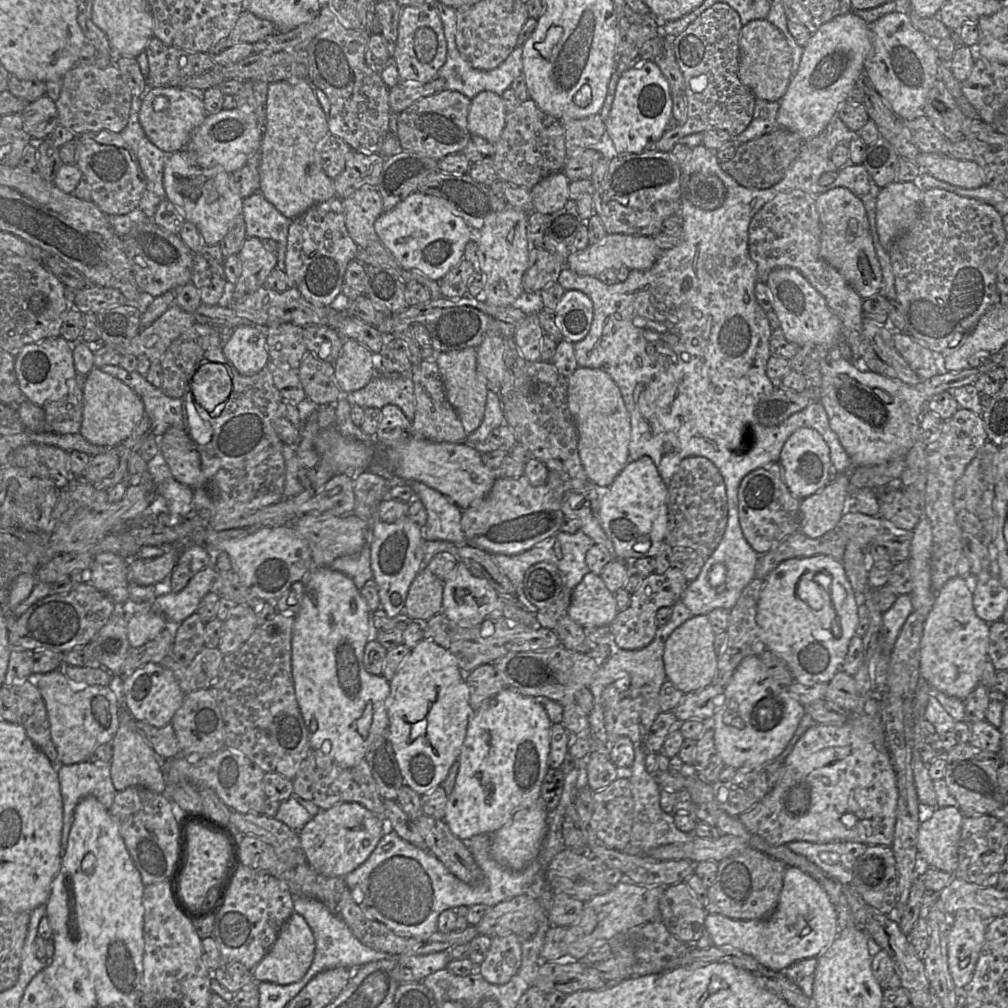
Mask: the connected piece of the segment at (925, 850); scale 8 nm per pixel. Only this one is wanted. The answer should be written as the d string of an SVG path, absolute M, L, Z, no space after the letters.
M948 806L936 808L928 820L920 823L917 836L918 869L927 866L950 874L955 872L963 817L959 808Z

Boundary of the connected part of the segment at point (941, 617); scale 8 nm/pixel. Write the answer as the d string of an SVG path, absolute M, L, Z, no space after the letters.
M960 576L949 579L937 592L928 614L920 642L920 677L940 692L965 700L979 685L988 660L990 624L979 618L973 605L973 593Z

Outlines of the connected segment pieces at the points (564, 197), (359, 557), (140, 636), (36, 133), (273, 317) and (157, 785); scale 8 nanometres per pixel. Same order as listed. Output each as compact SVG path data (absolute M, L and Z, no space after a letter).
M562 171L542 178L530 189L533 210L552 214L563 208L569 199L569 183L570 180Z
M368 523L367 542L361 551L352 555L341 556L335 559L329 565L331 569L342 572L343 574L350 577L358 590L361 590L368 580L373 579L370 559L371 541L372 533Z
M153 611L135 613L127 624L127 638L133 648L156 638L165 628L165 618Z
M47 95L29 103L21 114L23 129L33 139L45 139L58 124L56 101Z
M226 283L225 293L219 304L223 307L230 307L241 316L261 328L268 328L284 323L292 323L301 327L307 325L327 325L336 330L344 339L354 339L367 347L373 354L379 354L382 350L386 337L376 327L363 322L360 318L349 315L343 308L342 300L336 300L330 306L315 305L307 301L298 290L288 288L283 292L267 289L264 286L258 288L248 296L235 300L232 303L232 290L235 284Z
M126 709L120 712L119 729L111 743L113 756L111 764L112 783L117 791L128 787L143 787L155 793L163 794L166 788L162 760L157 756L145 738L131 726L131 715Z

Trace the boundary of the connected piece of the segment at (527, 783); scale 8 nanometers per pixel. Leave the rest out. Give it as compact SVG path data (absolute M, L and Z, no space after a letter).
M506 687L496 695L497 704L489 706L486 699L469 722L460 755L459 770L451 794L448 796L444 822L460 840L479 834L493 834L511 821L513 815L532 806L541 798L541 785L549 770L548 755L551 744L551 725L543 704Z

